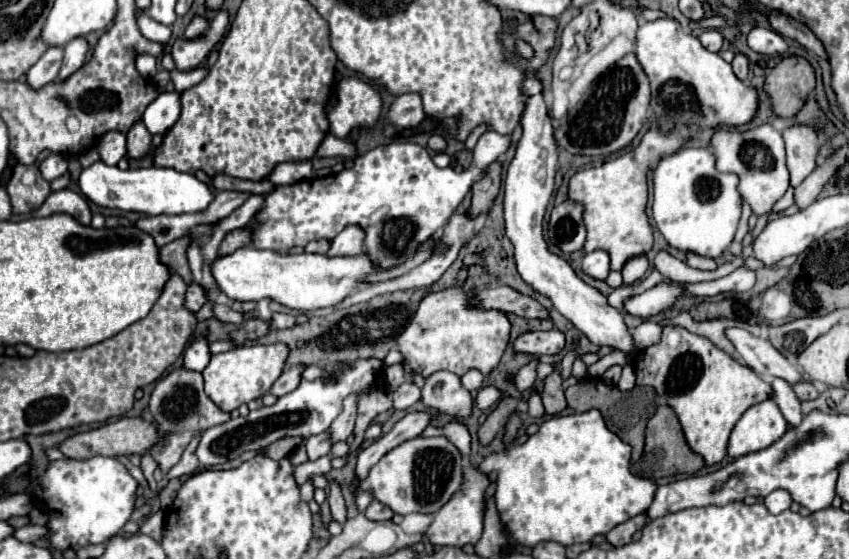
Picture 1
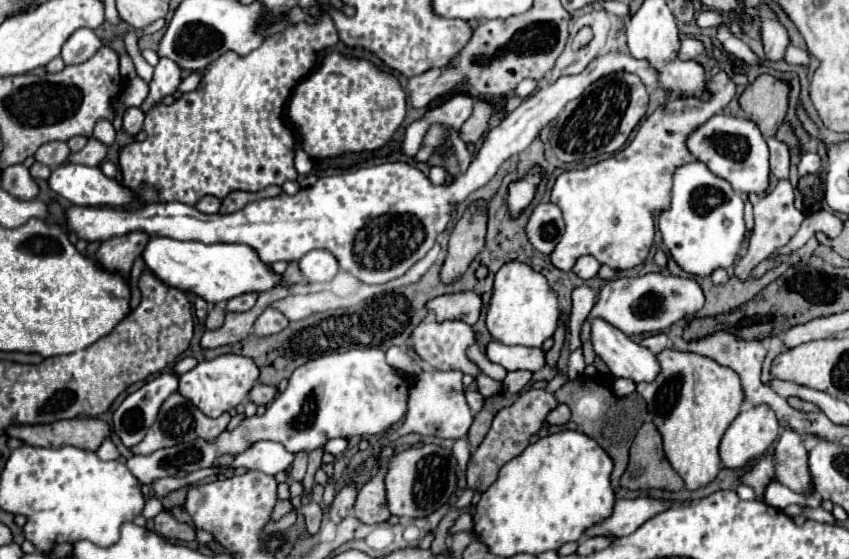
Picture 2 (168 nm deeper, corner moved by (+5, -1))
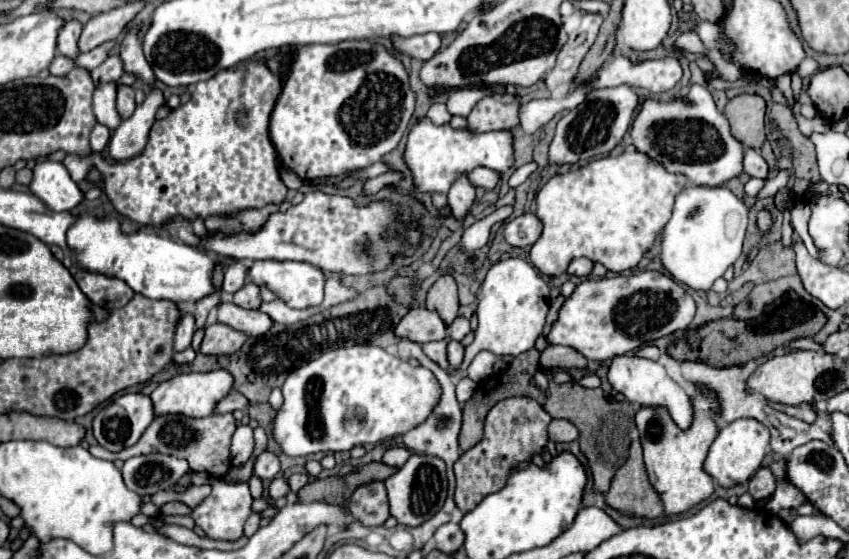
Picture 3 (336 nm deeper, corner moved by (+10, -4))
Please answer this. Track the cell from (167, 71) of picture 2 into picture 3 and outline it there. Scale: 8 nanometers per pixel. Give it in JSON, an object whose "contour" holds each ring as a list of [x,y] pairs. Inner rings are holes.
{"contour":[[[152,88],[144,100],[144,104],[136,106],[134,114],[112,132],[112,138],[108,142],[110,158],[116,162],[128,162],[144,152],[144,146],[148,142],[150,128],[154,124],[156,110],[164,104],[164,96],[160,90]]]}

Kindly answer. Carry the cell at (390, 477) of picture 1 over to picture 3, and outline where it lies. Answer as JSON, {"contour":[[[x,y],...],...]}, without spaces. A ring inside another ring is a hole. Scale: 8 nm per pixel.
{"contour":[[[412,454],[408,462],[394,476],[390,476],[384,484],[388,490],[388,498],[390,498],[390,514],[398,520],[398,524],[420,526],[444,506],[446,488],[448,488],[446,464],[444,460],[436,456]]]}

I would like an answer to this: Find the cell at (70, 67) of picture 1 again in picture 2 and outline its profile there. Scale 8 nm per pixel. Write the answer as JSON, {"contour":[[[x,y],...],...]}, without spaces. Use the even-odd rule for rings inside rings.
{"contour":[[[77,29],[65,41],[65,45],[61,49],[61,57],[63,57],[65,65],[79,65],[79,63],[87,61],[91,55],[95,55],[101,45],[103,45],[101,39],[91,29]]]}

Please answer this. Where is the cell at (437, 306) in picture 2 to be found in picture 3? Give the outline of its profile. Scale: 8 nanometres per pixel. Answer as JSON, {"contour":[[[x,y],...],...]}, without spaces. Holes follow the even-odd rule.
{"contour":[[[410,308],[408,314],[392,330],[398,338],[408,338],[418,344],[446,338],[446,326],[436,312],[426,308]]]}

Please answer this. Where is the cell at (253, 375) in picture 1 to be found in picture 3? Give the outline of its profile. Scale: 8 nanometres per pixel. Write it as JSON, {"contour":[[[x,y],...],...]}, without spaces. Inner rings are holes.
{"contour":[[[226,370],[216,372],[190,372],[190,374],[178,374],[176,378],[170,378],[156,386],[156,390],[150,394],[154,416],[166,416],[166,414],[184,414],[190,418],[204,418],[214,412],[214,406],[218,400],[222,400],[232,390],[232,376]]]}

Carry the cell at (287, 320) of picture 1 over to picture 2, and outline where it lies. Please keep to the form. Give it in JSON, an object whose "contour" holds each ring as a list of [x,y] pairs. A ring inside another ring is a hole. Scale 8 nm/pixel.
{"contour":[[[267,307],[261,315],[259,315],[259,319],[255,321],[255,333],[257,335],[273,335],[273,333],[279,333],[281,329],[285,329],[289,325],[289,319],[281,313],[281,311],[277,311],[277,309],[273,309],[273,307]]]}

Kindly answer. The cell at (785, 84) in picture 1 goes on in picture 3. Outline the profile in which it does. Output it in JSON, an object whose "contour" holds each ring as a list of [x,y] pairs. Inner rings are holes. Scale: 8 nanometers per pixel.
{"contour":[[[742,94],[728,100],[724,116],[730,122],[730,132],[744,148],[760,148],[766,140],[764,134],[766,102],[756,94]]]}

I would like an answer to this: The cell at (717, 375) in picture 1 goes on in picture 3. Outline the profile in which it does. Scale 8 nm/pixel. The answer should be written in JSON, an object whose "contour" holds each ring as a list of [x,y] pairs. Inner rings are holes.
{"contour":[[[700,392],[692,396],[692,404],[696,404],[696,420],[692,422],[692,428],[688,428],[688,432],[680,432],[680,428],[676,428],[676,424],[668,420],[668,412],[664,412],[662,408],[640,408],[636,414],[636,428],[640,432],[640,442],[644,448],[648,482],[660,496],[666,516],[684,514],[692,506],[710,498],[714,492],[714,482],[702,470],[702,464],[710,444],[718,434],[718,428],[712,420],[716,404],[712,404],[712,400],[704,400]]]}

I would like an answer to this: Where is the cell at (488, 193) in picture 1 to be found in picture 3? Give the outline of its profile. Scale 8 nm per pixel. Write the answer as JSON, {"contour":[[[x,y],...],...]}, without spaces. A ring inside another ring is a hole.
{"contour":[[[440,276],[438,282],[428,290],[426,308],[438,312],[442,322],[450,326],[458,316],[458,292],[452,276]]]}

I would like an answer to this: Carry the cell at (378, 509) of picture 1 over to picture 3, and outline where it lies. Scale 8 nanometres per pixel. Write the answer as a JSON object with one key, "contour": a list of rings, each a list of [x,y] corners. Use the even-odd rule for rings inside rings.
{"contour":[[[370,482],[360,486],[350,502],[348,508],[352,516],[362,522],[364,526],[380,526],[386,522],[390,516],[388,512],[388,498],[386,498],[386,488],[384,482]]]}

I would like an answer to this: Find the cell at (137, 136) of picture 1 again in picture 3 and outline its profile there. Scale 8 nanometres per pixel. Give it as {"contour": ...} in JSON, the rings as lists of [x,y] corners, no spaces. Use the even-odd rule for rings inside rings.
{"contour":[[[118,84],[118,88],[116,88],[116,108],[118,108],[118,114],[120,114],[122,118],[132,116],[134,108],[136,108],[136,102],[134,102],[134,88],[132,88],[132,86]]]}

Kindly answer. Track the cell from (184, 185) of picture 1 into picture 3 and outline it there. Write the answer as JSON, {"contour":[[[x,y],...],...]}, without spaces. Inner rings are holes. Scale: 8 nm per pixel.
{"contour":[[[42,160],[34,166],[34,178],[28,188],[36,198],[46,204],[48,210],[54,212],[72,210],[84,200],[68,170],[60,162],[52,160]]]}

